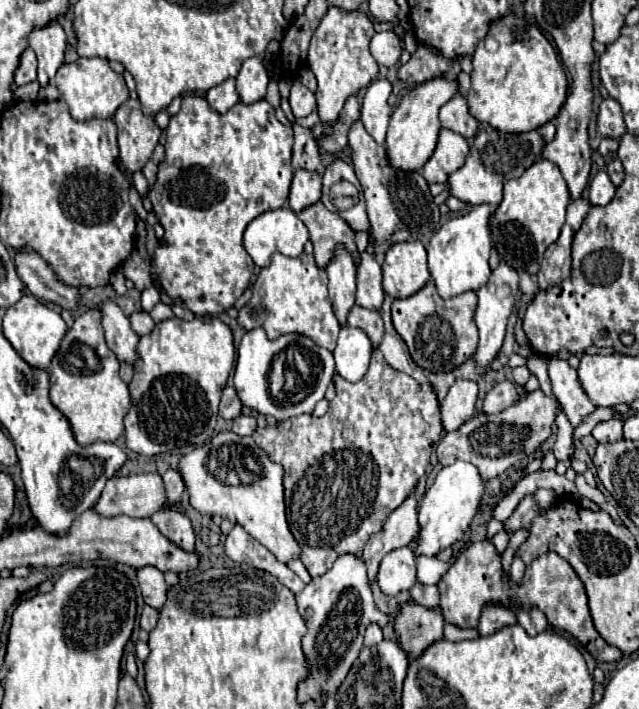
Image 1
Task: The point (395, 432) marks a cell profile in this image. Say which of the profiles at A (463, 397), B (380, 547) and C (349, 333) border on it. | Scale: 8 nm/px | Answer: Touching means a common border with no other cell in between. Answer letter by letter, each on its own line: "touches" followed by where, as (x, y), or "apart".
A: touches (440, 416)
B: touches (385, 520)
C: touches (363, 375)

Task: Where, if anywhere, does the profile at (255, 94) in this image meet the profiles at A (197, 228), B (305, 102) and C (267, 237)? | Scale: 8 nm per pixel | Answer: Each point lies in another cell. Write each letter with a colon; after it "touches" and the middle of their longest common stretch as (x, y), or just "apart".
A: touches (252, 102)
B: apart
C: apart

